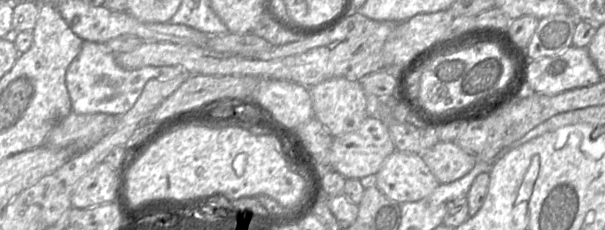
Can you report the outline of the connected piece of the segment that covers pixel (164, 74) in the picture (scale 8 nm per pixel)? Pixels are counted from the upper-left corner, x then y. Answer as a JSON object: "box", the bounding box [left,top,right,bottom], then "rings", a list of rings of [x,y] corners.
{"box":[66,41,185,116],"rings":[[[83,41],[79,55],[72,61],[66,71],[66,87],[74,113],[105,113],[122,116],[136,103],[149,80],[168,81],[185,72],[180,65],[145,66],[128,71],[122,69],[116,63],[115,56],[116,54],[109,51],[105,44]]]}

